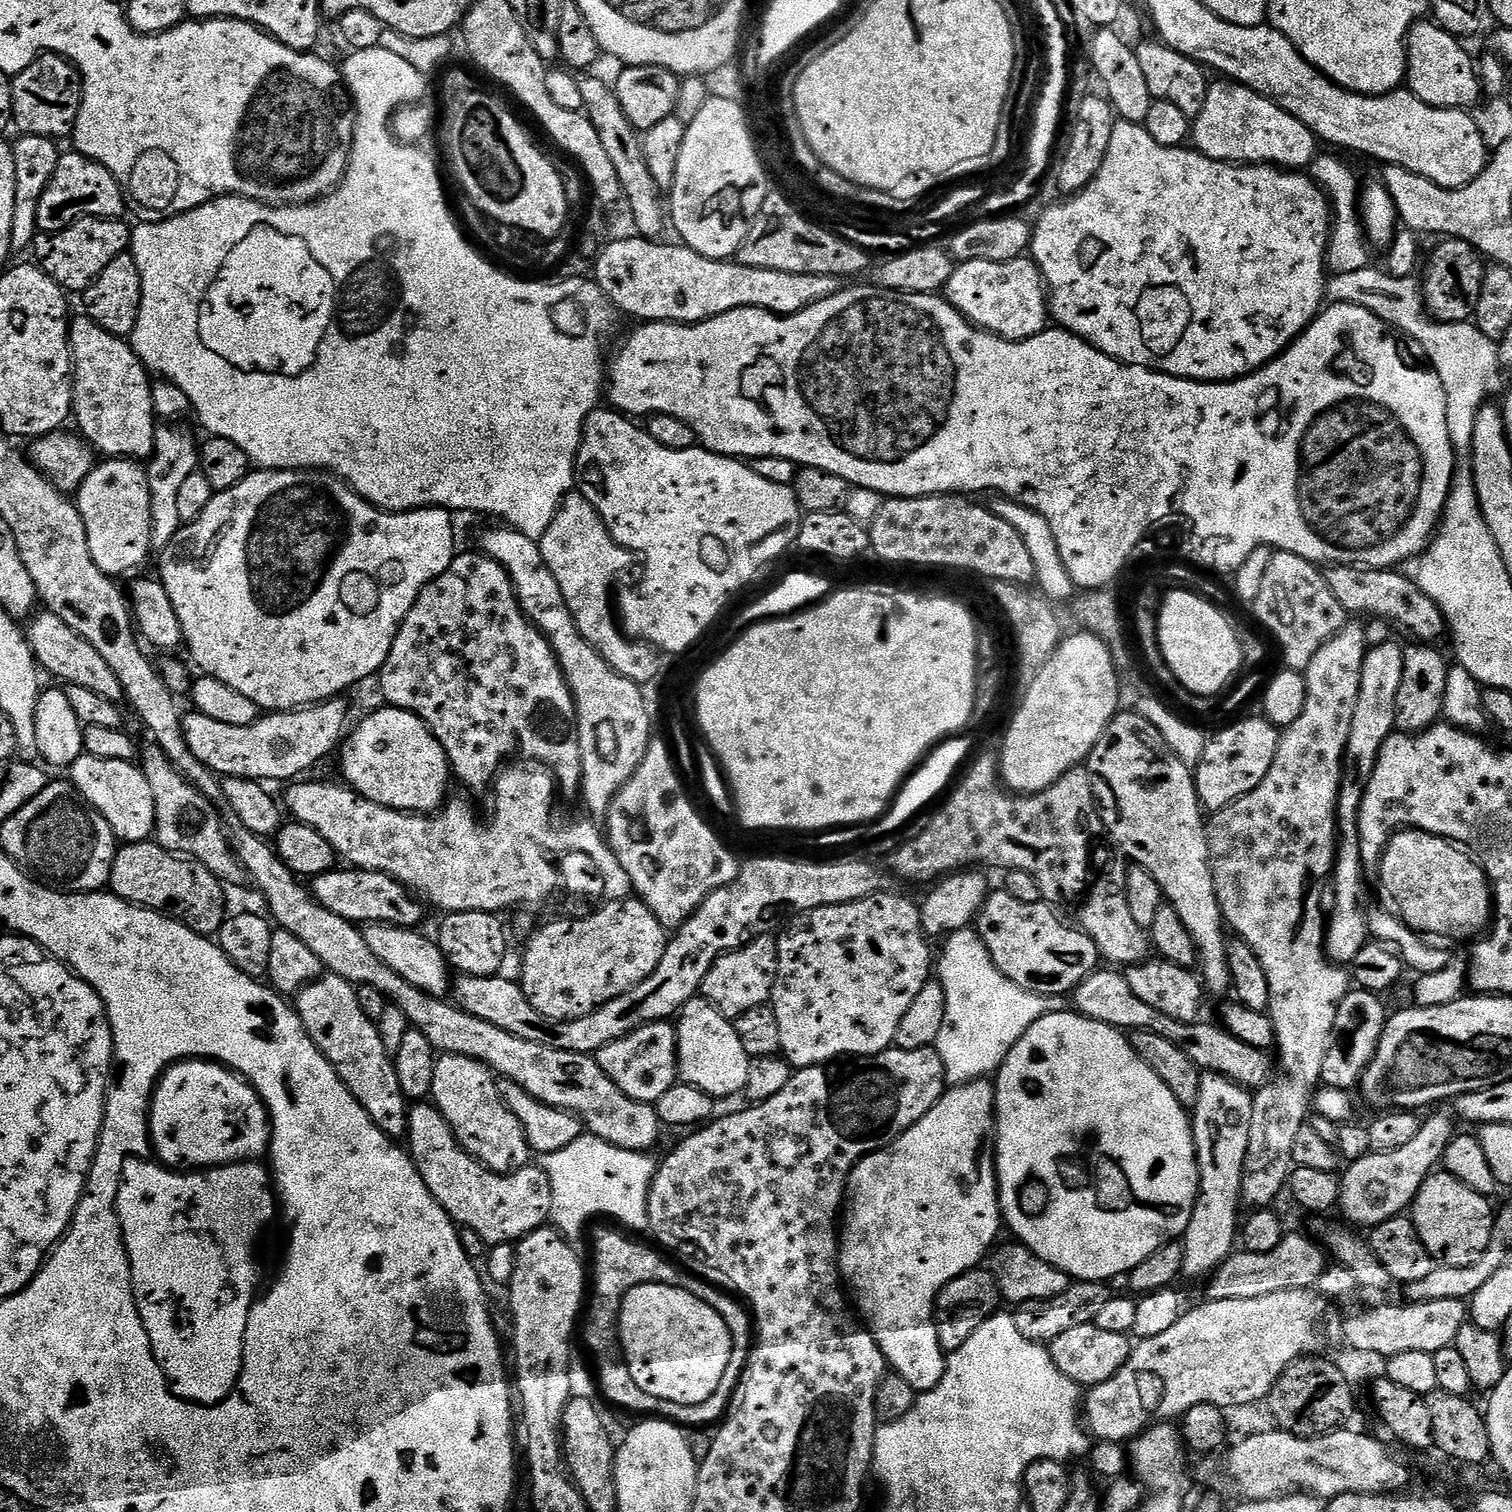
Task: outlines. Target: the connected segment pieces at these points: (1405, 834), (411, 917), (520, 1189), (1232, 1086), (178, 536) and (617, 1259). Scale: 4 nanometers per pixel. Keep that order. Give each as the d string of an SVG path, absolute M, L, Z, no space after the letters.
M1420 828L1397 832L1384 848L1379 872L1379 887L1386 894L1396 896L1404 916L1408 916L1416 928L1432 928L1430 933L1453 932L1458 938L1479 937L1493 919L1492 885L1484 867L1475 855L1441 836Z
M340 866L311 877L310 891L323 908L330 910L330 914L338 914L338 918L346 918L357 926L396 924L399 928L416 928L426 911L425 905L394 878L381 872L362 872L353 867Z
M431 1103L411 1105L406 1148L418 1174L422 1174L422 1182L426 1182L430 1194L434 1194L452 1223L474 1230L486 1245L515 1245L549 1223L553 1195L547 1174L537 1166L516 1172L491 1172L460 1147L446 1118Z
M1204 1072L1200 1077L1200 1089L1198 1090L1198 1102L1196 1107L1191 1109L1190 1119L1192 1121L1192 1137L1196 1143L1196 1161L1200 1167L1200 1192L1196 1195L1196 1205L1192 1211L1190 1222L1186 1226L1182 1237L1184 1245L1184 1271L1183 1275L1187 1276L1201 1276L1207 1278L1211 1276L1212 1271L1217 1268L1227 1256L1231 1256L1234 1251L1234 1245L1238 1240L1238 1220L1236 1224L1236 1215L1242 1212L1242 1201L1240 1198L1240 1186L1242 1182L1242 1174L1244 1173L1244 1163L1246 1162L1246 1146L1250 1142L1250 1114L1252 1113L1252 1098L1253 1093L1247 1088L1241 1088L1239 1084L1235 1084L1232 1080L1228 1080L1225 1076L1215 1076L1213 1072Z
M252 470L249 471L248 477L242 482L238 482L238 486L234 486L225 492L217 492L212 497L210 506L206 506L206 510L202 510L202 514L198 514L196 520L192 520L186 525L181 526L174 534L174 538L159 553L160 556L160 573L158 579L163 584L166 594L170 594L170 602L174 606L174 614L178 614L178 622L182 628L184 635L184 644L188 652L192 655L192 660L201 669L199 670L205 676L213 676L218 678L218 682L226 682L226 686L238 690L238 694L246 694L246 698L250 698L250 702L256 704L257 709L267 710L269 713L274 712L290 712L294 708L307 708L309 704L321 704L324 700L331 700L344 694L351 684L360 684L363 680L368 680L379 673L380 668L386 662L386 658L390 654L390 646L392 640L396 637L396 629L400 627L400 623L406 618L406 614L414 606L414 602L418 598L418 594L426 587L428 583L448 569L450 562L458 555L458 547L456 548L456 528L452 525L454 520L453 513L446 508L415 508L409 512L385 512L383 508L376 508L369 500L364 500L354 491L346 481L340 479L339 476L332 472L323 470Z
M600 1228L597 1230L596 1237L592 1240L592 1248L596 1253L592 1256L593 1268L590 1268L590 1299L587 1301L586 1315L582 1320L582 1332L584 1328L584 1344L588 1347L588 1352L592 1355L593 1362L596 1363L596 1380L600 1383L601 1394L604 1395L610 1403L617 1404L618 1407L625 1408L628 1412L644 1412L640 1414L648 1418L670 1420L672 1423L681 1426L715 1425L717 1421L727 1413L728 1403L731 1402L732 1395L735 1394L736 1388L740 1384L740 1376L743 1374L745 1366L748 1365L748 1353L754 1343L754 1320L750 1315L749 1309L745 1307L735 1295L717 1288L714 1284L704 1282L699 1285L701 1288L698 1288L698 1294L702 1298L702 1302L706 1302L706 1306L718 1310L718 1314L724 1319L726 1326L730 1330L730 1338L732 1339L730 1366L726 1366L726 1374L722 1374L722 1382L718 1382L718 1390L714 1390L714 1394L710 1394L710 1398L706 1398L706 1402L698 1402L697 1404L675 1404L674 1402L659 1400L650 1394L646 1394L646 1390L638 1390L638 1382L634 1382L634 1378L630 1378L630 1370L624 1365L621 1353L618 1351L620 1303L624 1301L624 1296L627 1292L634 1290L634 1286L638 1286L639 1284L674 1284L677 1286L688 1286L691 1285L691 1280L694 1280L693 1273L685 1270L683 1267L680 1267L681 1269L675 1268L675 1266L667 1260L669 1257L661 1254L655 1247L652 1247L653 1249L647 1248L646 1245L639 1244L636 1240L627 1240L622 1233L611 1232L608 1228Z

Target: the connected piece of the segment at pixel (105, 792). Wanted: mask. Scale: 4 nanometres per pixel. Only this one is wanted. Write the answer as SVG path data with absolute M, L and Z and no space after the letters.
M85 754L73 762L70 775L72 787L84 803L110 822L110 830L114 830L117 841L142 844L155 833L154 793L150 790L150 782L144 777L143 767L131 760L107 760Z

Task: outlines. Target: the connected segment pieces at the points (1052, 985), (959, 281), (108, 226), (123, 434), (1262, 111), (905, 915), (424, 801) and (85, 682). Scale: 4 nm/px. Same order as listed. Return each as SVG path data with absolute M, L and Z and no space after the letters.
M992 890L974 921L980 941L990 950L990 958L1010 982L1039 996L1067 997L1076 987L1097 971L1100 952L1079 927L1067 928L1056 917L1057 909L1047 902L1023 904L1003 890Z
M1035 259L1010 262L965 260L953 267L942 295L977 328L1007 340L1025 340L1050 324L1050 296Z
M83 216L81 220L67 224L61 232L40 232L34 245L35 263L69 293L83 293L94 278L98 278L98 274L102 274L102 270L114 262L114 258L129 251L132 228L124 225L124 222L120 218L103 220L100 216Z
M79 314L80 316L73 315L71 317L69 326L68 326L68 346L72 350L72 416L74 417L74 424L76 420L76 424L80 429L78 429L79 435L83 437L83 439L87 440L89 445L97 453L100 452L101 457L104 458L119 458L121 460L146 460L149 459L154 453L154 438L156 437L156 429L157 429L157 416L154 413L153 406L153 398L152 398L152 378L145 367L145 365L141 362L139 358L136 356L136 351L132 348L131 343L123 336L115 336L114 334L110 334L106 330L102 330L102 326L98 326L98 322L94 322L90 319L87 314Z
M1227 78L1217 81L1208 89L1202 114L1194 117L1190 140L1195 151L1222 164L1271 164L1280 170L1304 170L1315 161L1318 141L1298 118L1245 84Z
M876 892L870 898L862 898L845 904L822 906L813 908L795 917L796 921L778 936L778 970L776 971L776 985L772 988L770 1001L774 1014L778 1018L778 1030L782 1034L780 1052L793 1069L815 1068L827 1065L829 1062L839 1061L841 1058L855 1058L857 1056L873 1056L893 1047L898 1030L898 1022L902 1022L902 1014L910 1010L910 1002L922 994L922 986L926 986L934 972L934 952L929 937L920 921L920 910L917 901L907 900L901 894L891 892Z
M380 706L354 728L347 733L338 752L347 787L353 792L399 812L431 814L445 803L450 781L448 755L413 712Z
M47 610L37 611L27 625L26 635L28 644L32 647L32 653L36 655L37 665L47 675L49 672L50 675L57 676L58 679L64 680L60 682L65 685L73 684L83 686L86 690L94 690L94 694L98 694L104 700L113 702L124 700L122 682L118 682L118 674L114 674L114 670L110 670L106 658L102 658L102 654L98 654L98 650L94 650L94 646L90 646L90 642L86 642L86 638L82 638L77 632L70 630L70 626L66 626L66 622L62 622L62 618L58 618Z

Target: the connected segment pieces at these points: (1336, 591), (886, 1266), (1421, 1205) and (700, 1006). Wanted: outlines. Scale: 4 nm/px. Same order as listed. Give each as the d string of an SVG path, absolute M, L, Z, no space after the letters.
M1338 564L1327 569L1326 575L1330 591L1333 592L1334 598L1338 598L1338 602L1342 602L1345 613L1365 612L1365 617L1379 618L1387 620L1389 625L1405 628L1412 635L1411 639L1416 642L1436 642L1440 635L1445 635L1446 621L1444 615L1440 613L1440 607L1436 605L1430 598L1426 598L1426 594L1422 594L1422 590L1411 579L1408 580L1404 576L1399 576L1396 570L1373 570L1371 568L1362 568L1350 564Z
M984 1078L971 1080L969 1084L958 1084L949 1087L940 1097L940 1101L921 1120L914 1122L914 1126L907 1128L894 1143L888 1145L887 1148L881 1148L878 1152L870 1152L867 1156L862 1157L848 1175L846 1207L842 1212L842 1239L838 1244L840 1275L843 1283L849 1289L851 1289L850 1287L853 1288L850 1296L858 1309L859 1315L861 1317L868 1316L866 1327L878 1342L887 1367L902 1378L906 1378L906 1382L910 1382L910 1386L914 1386L917 1394L934 1390L934 1386L938 1386L938 1382L942 1382L944 1377L946 1353L943 1346L940 1345L938 1330L936 1329L936 1296L954 1278L966 1274L972 1268L981 1267L982 1261L980 1259L984 1255L985 1259L993 1251L994 1245L997 1243L996 1235L999 1234L1000 1228L1002 1232L1000 1189L996 1186L996 1157L993 1145L990 1143L994 1127L995 1089L993 1085Z
M1437 1170L1422 1182L1410 1209L1410 1219L1437 1265L1465 1268L1474 1266L1490 1246L1492 1227L1496 1224L1492 1203L1489 1197L1470 1190L1470 1186L1458 1182L1450 1173Z
M697 998L686 1002L686 1006L678 1014L676 1070L683 1083L698 1086L698 1090L702 1090L714 1098L736 1095L739 1097L743 1093L746 1086L746 1074L750 1074L750 1057L746 1054L746 1046L742 1046L742 1041L738 1038L735 1023L727 1020L708 1000Z

